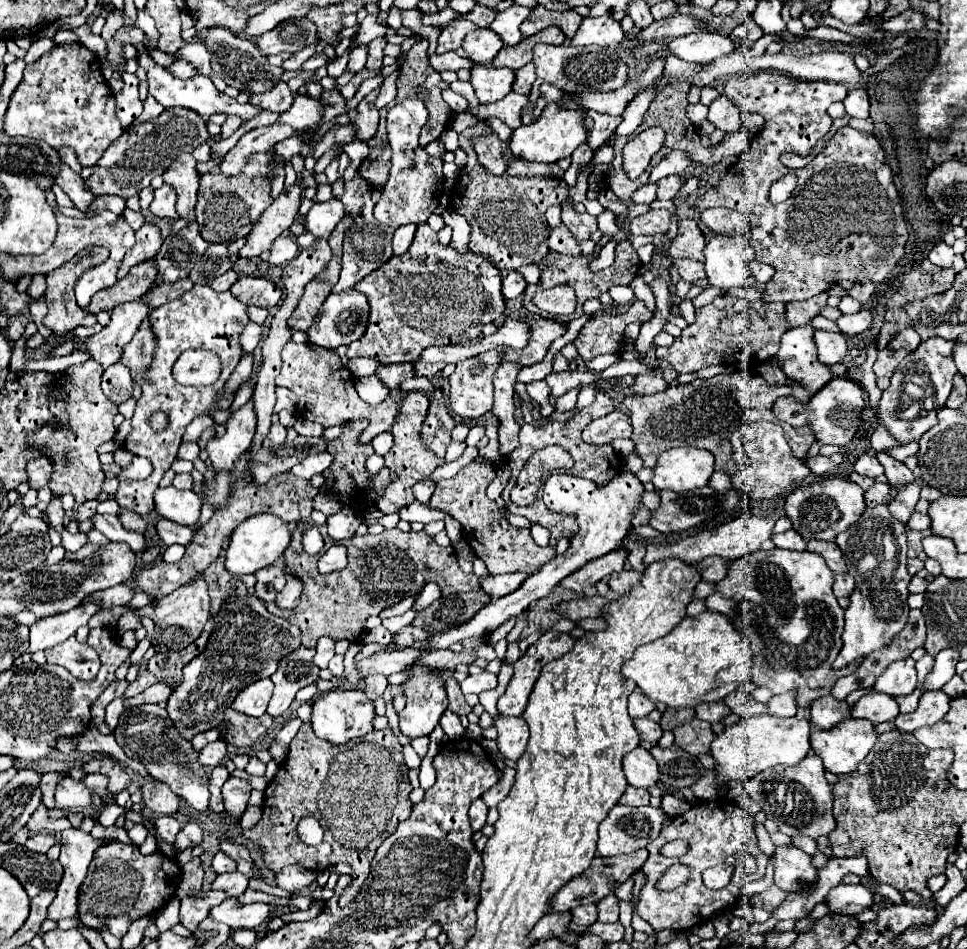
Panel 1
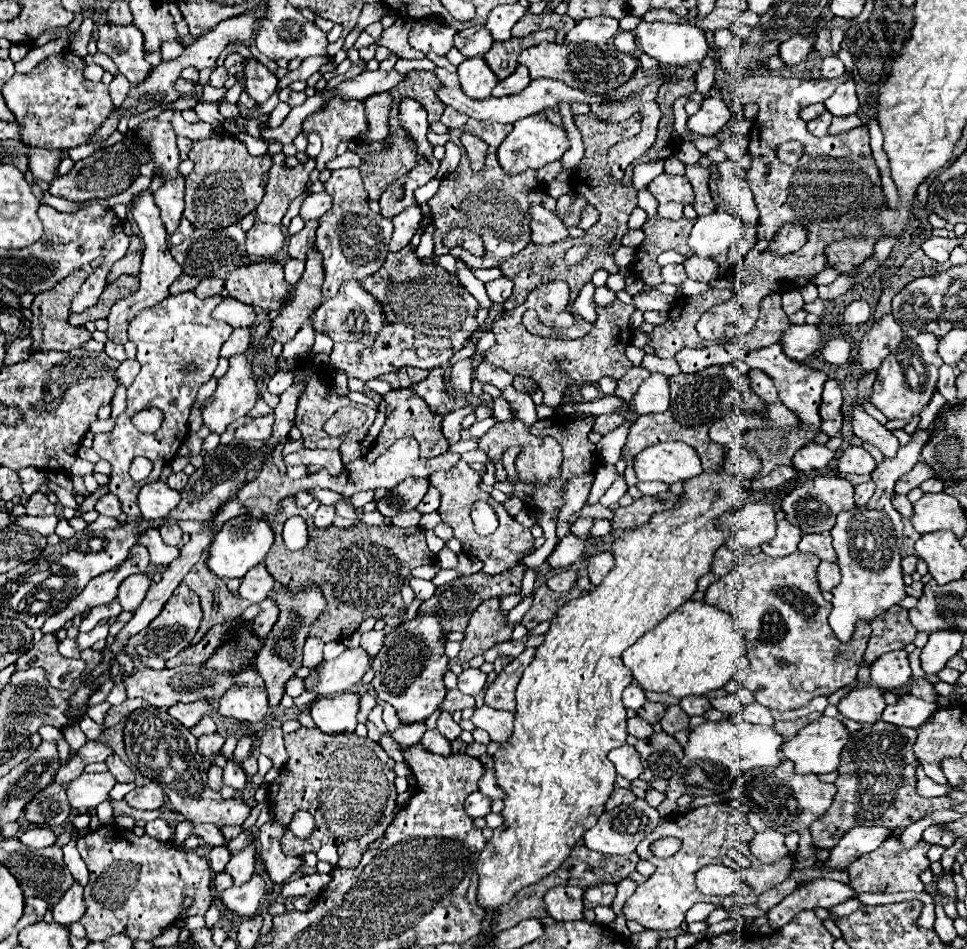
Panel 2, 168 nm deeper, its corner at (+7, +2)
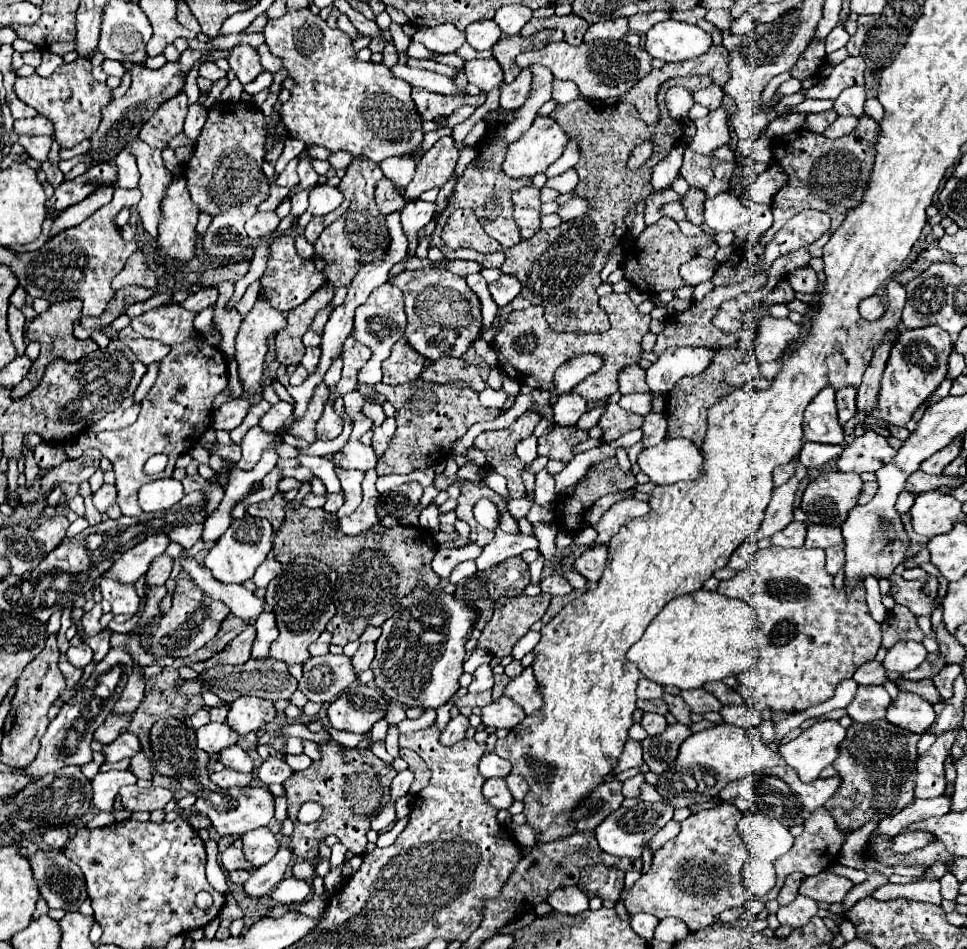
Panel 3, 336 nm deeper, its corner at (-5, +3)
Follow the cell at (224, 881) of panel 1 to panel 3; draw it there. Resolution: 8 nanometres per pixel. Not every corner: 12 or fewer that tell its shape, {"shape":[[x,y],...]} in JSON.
{"shape":[[261,827],[243,833],[243,853],[255,869],[271,861],[279,841]]}

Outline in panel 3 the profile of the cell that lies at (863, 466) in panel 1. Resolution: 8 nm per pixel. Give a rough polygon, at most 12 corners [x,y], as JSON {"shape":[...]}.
{"shape":[[865,431],[837,457],[843,473],[875,473],[895,449],[875,431]]}

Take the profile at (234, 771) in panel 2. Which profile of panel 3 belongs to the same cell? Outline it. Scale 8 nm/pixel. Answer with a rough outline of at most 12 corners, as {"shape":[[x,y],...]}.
{"shape":[[239,743],[217,757],[229,769],[251,773],[253,761]]}

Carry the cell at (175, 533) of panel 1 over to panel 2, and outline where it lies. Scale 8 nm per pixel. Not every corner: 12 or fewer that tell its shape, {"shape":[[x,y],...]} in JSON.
{"shape":[[163,526],[163,542],[177,546],[183,534],[179,526]]}

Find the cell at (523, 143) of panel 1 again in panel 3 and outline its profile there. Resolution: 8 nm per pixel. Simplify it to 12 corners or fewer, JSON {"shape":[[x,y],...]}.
{"shape":[[537,117],[507,147],[503,171],[545,173],[567,145],[551,117]]}

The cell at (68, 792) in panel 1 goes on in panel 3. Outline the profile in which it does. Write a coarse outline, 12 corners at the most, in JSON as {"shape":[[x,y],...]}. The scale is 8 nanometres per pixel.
{"shape":[[131,771],[97,773],[93,779],[93,805],[124,821],[131,813],[113,808],[123,785],[137,783]]}

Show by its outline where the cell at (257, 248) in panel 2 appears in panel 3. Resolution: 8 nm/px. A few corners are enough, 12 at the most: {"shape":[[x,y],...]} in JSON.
{"shape":[[257,211],[245,231],[251,239],[271,235],[279,225],[279,217]]}

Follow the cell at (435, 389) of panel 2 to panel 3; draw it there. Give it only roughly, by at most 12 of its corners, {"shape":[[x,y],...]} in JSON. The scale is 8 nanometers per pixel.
{"shape":[[439,357],[423,369],[421,379],[459,381],[483,391],[479,369],[457,357]]}

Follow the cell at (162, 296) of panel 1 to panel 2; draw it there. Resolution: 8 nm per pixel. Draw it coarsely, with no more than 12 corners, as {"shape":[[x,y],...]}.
{"shape":[[181,274],[171,284],[171,294],[193,290],[199,278]]}

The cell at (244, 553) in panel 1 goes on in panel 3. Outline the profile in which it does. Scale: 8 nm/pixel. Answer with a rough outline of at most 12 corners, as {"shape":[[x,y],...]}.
{"shape":[[245,515],[205,555],[217,581],[251,579],[273,547],[267,519]]}

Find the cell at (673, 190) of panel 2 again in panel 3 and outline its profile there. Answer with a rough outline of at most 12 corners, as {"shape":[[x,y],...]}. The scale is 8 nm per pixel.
{"shape":[[691,187],[681,199],[687,221],[703,225],[705,193]]}

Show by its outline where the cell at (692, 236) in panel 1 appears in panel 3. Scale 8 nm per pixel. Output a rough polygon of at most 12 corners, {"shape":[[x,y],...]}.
{"shape":[[661,217],[625,259],[625,279],[643,293],[685,285],[679,267],[711,239],[685,237]]}

